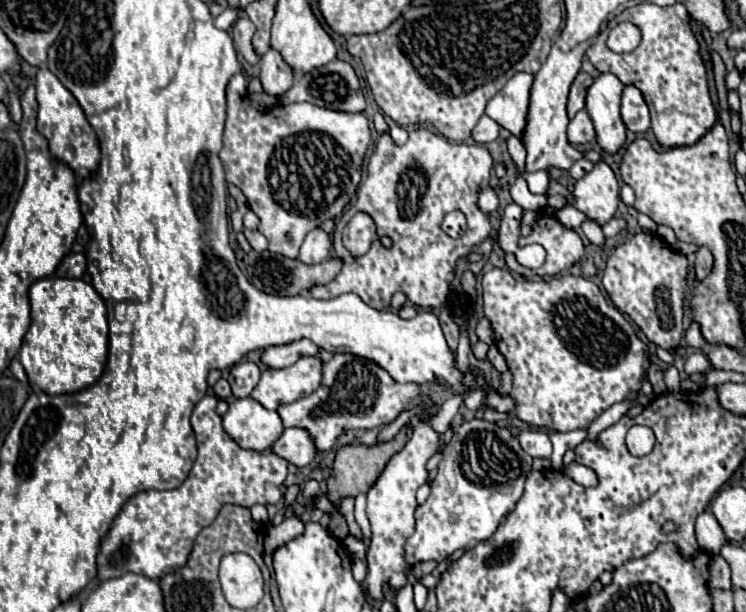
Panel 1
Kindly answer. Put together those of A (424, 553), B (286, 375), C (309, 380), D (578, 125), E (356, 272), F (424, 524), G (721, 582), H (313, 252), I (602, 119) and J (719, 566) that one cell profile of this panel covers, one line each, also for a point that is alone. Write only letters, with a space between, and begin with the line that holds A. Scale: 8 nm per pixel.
A F
B C
D
E
G J
H
I

